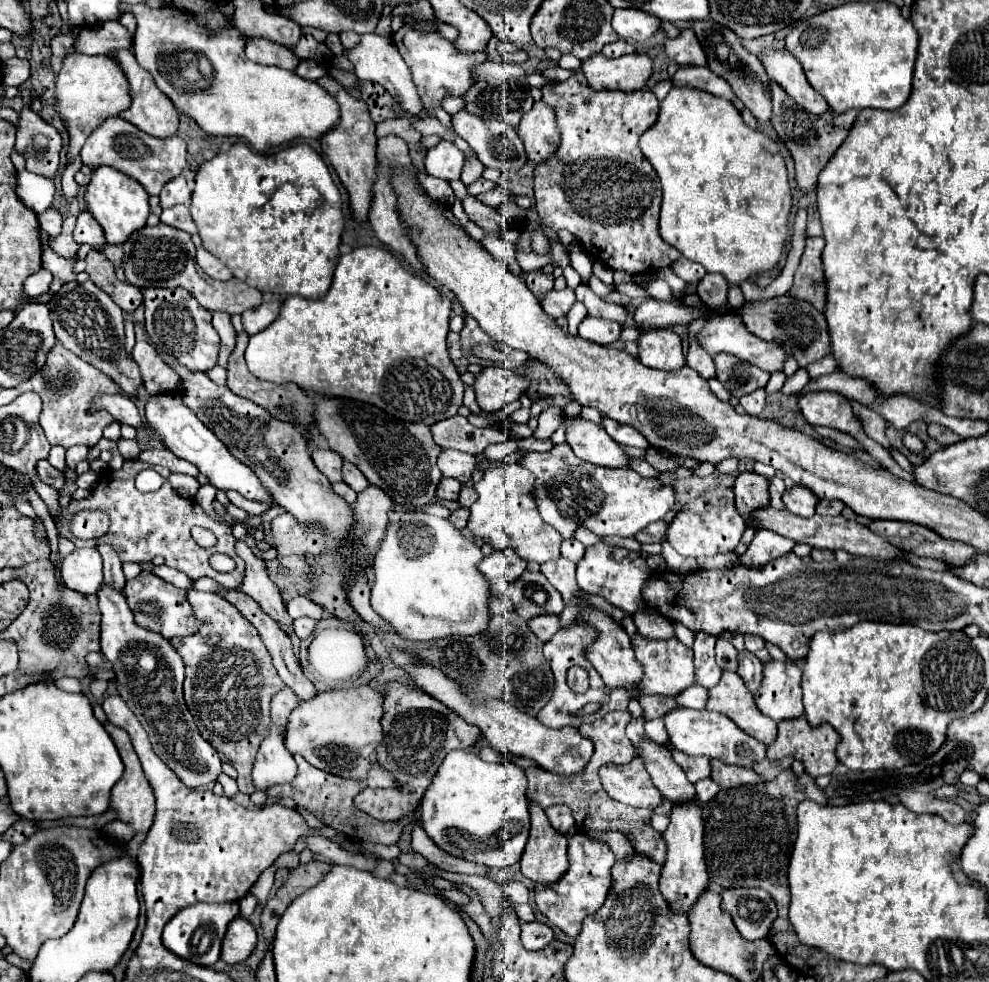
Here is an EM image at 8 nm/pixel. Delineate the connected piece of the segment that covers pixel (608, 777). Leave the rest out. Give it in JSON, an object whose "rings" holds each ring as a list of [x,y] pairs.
{"rings":[[[634,757],[632,763],[616,765],[608,763],[600,769],[600,779],[604,789],[612,799],[644,809],[656,809],[662,803],[662,793],[654,787],[642,757]]]}

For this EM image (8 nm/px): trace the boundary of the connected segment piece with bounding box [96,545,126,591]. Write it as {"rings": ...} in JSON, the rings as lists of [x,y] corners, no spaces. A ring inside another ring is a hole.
{"rings":[[[98,545],[96,547],[104,559],[104,583],[118,587],[120,591],[124,589],[124,573],[122,573],[122,561],[118,559],[118,553],[110,545]]]}

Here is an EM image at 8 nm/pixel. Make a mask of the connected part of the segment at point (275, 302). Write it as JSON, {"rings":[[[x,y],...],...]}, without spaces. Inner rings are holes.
{"rings":[[[272,299],[268,303],[262,303],[256,309],[244,311],[242,313],[242,323],[244,323],[246,333],[248,335],[260,333],[262,329],[266,329],[278,317],[278,313],[280,313],[280,299]]]}

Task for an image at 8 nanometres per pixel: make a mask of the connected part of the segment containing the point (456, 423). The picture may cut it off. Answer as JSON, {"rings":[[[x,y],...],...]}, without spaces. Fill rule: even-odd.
{"rings":[[[456,415],[444,421],[438,421],[430,427],[434,441],[442,449],[458,449],[464,453],[480,455],[488,445],[492,443],[504,443],[504,441],[518,441],[514,433],[504,433],[500,427],[488,427],[478,429],[468,423],[466,417]]]}

